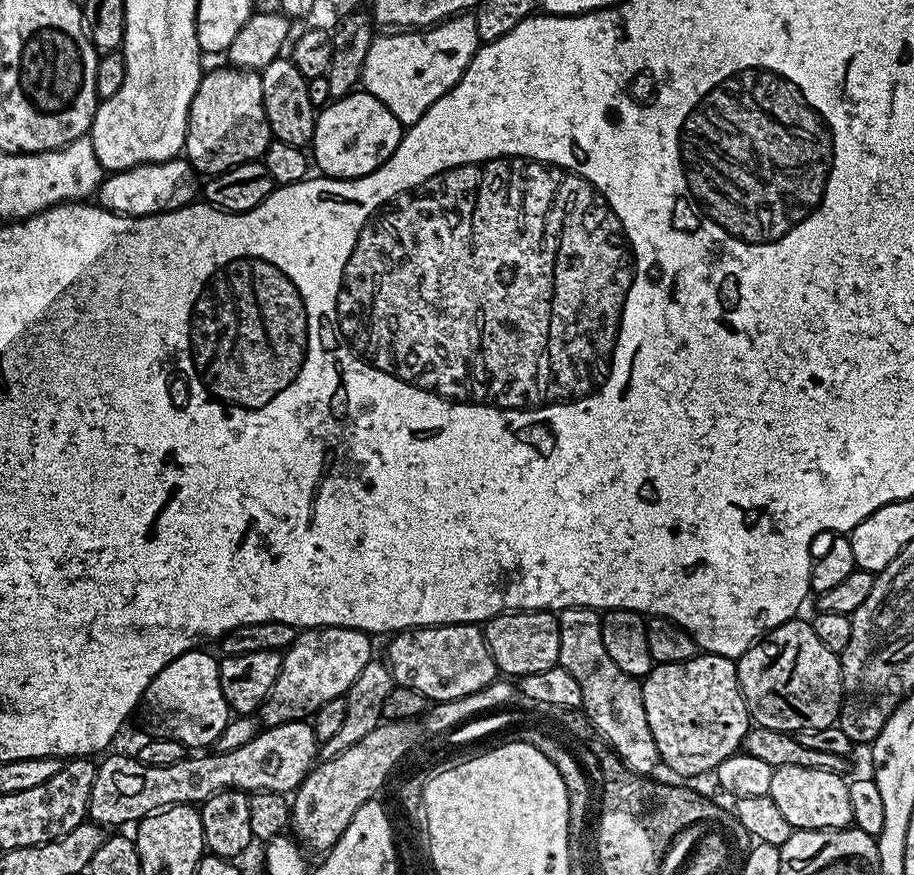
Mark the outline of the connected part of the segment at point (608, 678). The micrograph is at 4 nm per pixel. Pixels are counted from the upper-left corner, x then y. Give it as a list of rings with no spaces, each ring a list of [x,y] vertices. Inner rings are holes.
[[[561,608],[558,612],[560,633],[558,634],[558,650],[560,651],[559,667],[570,670],[570,674],[582,689],[582,712],[588,715],[595,731],[611,744],[612,749],[620,756],[626,767],[632,772],[641,774],[655,773],[657,764],[661,763],[660,755],[654,742],[654,734],[650,734],[650,722],[646,722],[646,706],[642,702],[642,684],[637,677],[618,670],[618,665],[606,654],[606,646],[602,646],[601,613],[594,608]]]

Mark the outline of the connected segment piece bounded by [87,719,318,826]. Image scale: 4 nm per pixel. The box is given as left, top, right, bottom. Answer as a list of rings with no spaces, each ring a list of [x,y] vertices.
[[[307,719],[287,720],[284,724],[257,731],[255,738],[246,742],[246,746],[238,746],[238,750],[192,754],[170,766],[146,766],[138,758],[107,756],[103,757],[104,761],[99,761],[96,769],[87,814],[91,823],[101,826],[124,824],[127,820],[139,822],[153,812],[175,804],[199,806],[225,788],[236,788],[249,794],[295,793],[317,763],[318,741]]]

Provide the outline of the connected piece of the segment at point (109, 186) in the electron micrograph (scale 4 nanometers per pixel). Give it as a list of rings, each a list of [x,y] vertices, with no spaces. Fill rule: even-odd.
[[[187,158],[166,162],[150,162],[105,175],[98,193],[99,207],[120,212],[123,216],[153,216],[159,212],[173,212],[187,208],[197,199],[202,184],[198,173]]]

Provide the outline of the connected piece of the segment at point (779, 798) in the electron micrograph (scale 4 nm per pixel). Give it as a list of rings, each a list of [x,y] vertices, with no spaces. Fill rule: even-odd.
[[[782,766],[772,770],[768,797],[782,810],[793,830],[801,828],[847,828],[852,824],[848,780],[841,773],[802,766]]]

